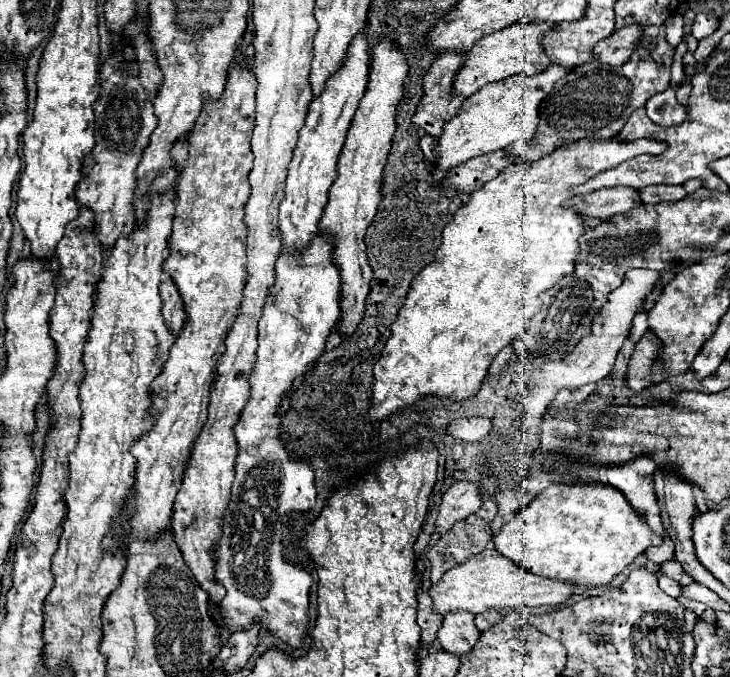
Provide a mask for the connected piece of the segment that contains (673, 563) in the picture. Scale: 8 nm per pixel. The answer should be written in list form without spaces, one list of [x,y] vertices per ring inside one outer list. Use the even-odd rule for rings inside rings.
[[[670,559],[670,561],[662,563],[662,573],[664,573],[666,577],[672,577],[674,581],[678,581],[678,583],[682,583],[682,585],[694,583],[694,579],[690,579],[690,575],[684,573],[682,565],[680,565],[676,559]]]

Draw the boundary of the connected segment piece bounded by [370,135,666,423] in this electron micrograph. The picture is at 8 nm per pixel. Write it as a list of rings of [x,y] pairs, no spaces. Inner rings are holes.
[[[620,135],[598,141],[578,139],[578,143],[562,145],[558,151],[552,151],[538,161],[514,163],[500,171],[496,179],[484,183],[478,191],[472,191],[470,201],[462,205],[452,223],[444,227],[442,245],[436,251],[434,261],[414,277],[412,289],[392,323],[392,335],[382,357],[374,365],[370,419],[378,423],[428,393],[462,401],[480,389],[486,373],[499,378],[513,354],[513,340],[504,345],[530,329],[530,319],[540,311],[540,293],[550,289],[564,275],[574,273],[578,239],[586,231],[586,217],[572,207],[564,207],[564,201],[574,197],[574,187],[622,161],[642,153],[658,155],[662,151],[666,151],[666,143],[656,143],[656,139],[622,139]]]

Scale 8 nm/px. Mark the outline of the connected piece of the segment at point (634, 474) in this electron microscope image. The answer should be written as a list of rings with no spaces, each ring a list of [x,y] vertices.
[[[636,455],[626,463],[606,465],[608,483],[620,489],[628,497],[630,505],[646,515],[646,521],[654,533],[664,535],[656,493],[654,493],[654,481],[652,481],[654,471],[656,471],[656,463],[650,459],[650,455]]]

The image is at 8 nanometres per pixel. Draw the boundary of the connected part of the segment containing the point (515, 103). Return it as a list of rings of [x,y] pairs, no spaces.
[[[556,63],[550,65],[542,75],[514,75],[510,79],[490,83],[470,95],[460,111],[444,125],[444,131],[438,139],[436,147],[436,163],[440,169],[450,169],[462,161],[468,161],[472,157],[504,149],[516,141],[530,141],[534,137],[534,131],[538,127],[538,107],[542,99],[550,93],[554,83],[558,79],[566,77],[568,71],[558,67]]]

